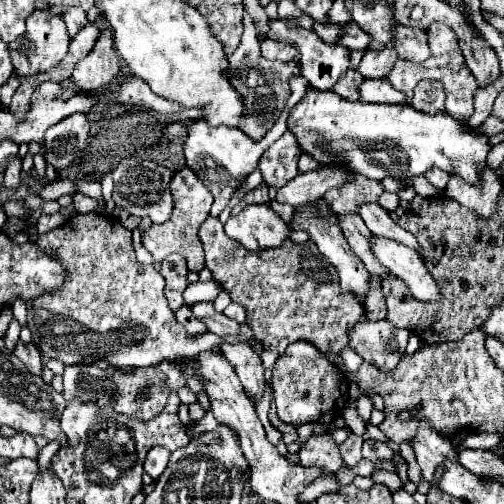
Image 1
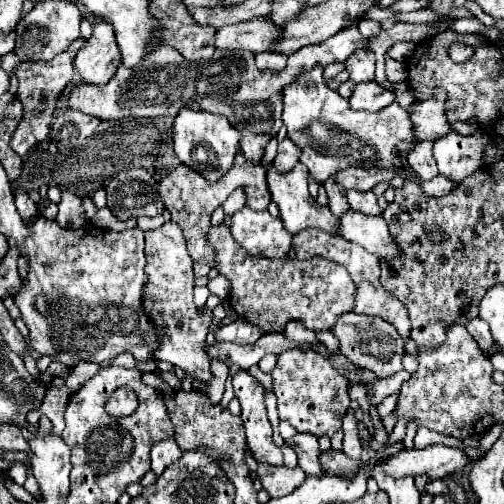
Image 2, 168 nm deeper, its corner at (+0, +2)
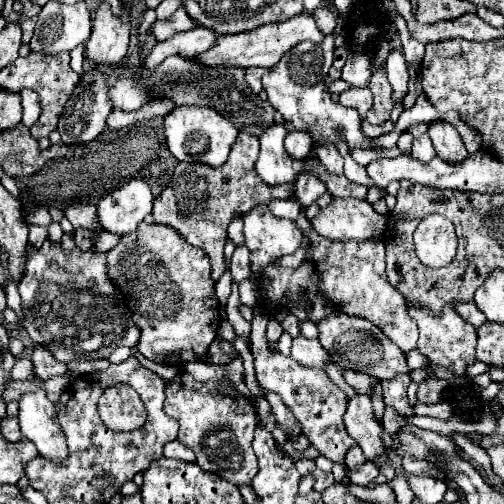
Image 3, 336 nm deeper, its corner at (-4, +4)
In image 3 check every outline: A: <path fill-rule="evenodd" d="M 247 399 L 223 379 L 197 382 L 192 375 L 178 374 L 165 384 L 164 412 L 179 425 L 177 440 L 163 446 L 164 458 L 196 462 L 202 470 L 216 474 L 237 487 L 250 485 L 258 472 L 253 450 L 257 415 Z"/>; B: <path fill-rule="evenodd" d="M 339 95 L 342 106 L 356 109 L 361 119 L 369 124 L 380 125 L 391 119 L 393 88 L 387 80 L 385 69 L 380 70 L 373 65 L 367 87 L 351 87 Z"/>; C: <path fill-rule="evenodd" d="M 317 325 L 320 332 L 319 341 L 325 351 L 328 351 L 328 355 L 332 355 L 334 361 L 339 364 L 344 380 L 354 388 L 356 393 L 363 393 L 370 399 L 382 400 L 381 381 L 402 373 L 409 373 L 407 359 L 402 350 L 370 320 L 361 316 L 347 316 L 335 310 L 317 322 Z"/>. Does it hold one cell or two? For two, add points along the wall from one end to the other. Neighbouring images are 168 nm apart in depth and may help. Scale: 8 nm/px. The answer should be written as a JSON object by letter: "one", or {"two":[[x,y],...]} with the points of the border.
{"A":{"two":[[177,441],[184,443],[194,453],[195,461]]},"B":{"two":[[367,86],[372,94],[372,104],[365,113],[365,118]]},"C":{"two":[[340,367],[361,371],[381,380]]}}

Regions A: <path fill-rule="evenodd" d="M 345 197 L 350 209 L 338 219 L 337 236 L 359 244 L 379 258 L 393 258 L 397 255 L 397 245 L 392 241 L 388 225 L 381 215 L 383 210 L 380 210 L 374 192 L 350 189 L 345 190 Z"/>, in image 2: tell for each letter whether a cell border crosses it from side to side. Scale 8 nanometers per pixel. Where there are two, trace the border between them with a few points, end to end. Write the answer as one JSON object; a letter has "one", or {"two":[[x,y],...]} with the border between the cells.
{"A":{"two":[[350,209],[365,213],[380,215]]}}

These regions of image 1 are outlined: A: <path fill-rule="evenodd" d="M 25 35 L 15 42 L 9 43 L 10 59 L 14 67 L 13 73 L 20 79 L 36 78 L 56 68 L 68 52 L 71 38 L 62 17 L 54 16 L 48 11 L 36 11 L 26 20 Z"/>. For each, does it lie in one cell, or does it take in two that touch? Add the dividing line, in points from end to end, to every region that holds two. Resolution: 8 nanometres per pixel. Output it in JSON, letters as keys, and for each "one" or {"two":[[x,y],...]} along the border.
{"A":"one"}

